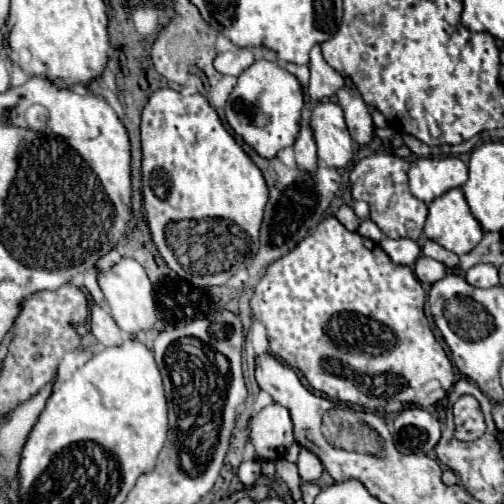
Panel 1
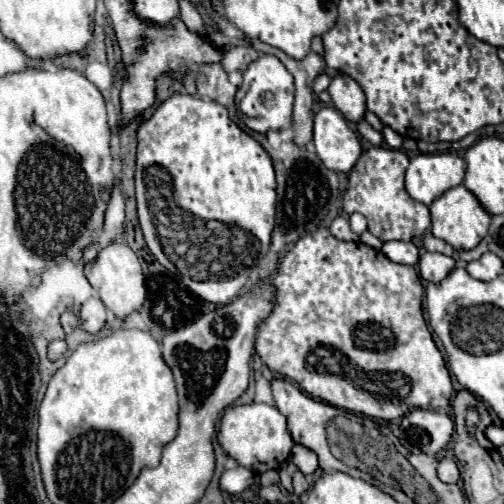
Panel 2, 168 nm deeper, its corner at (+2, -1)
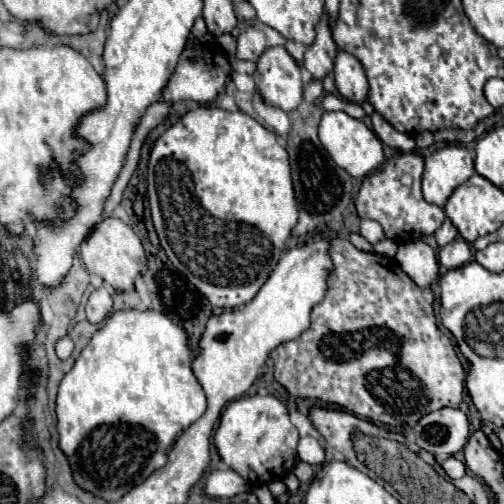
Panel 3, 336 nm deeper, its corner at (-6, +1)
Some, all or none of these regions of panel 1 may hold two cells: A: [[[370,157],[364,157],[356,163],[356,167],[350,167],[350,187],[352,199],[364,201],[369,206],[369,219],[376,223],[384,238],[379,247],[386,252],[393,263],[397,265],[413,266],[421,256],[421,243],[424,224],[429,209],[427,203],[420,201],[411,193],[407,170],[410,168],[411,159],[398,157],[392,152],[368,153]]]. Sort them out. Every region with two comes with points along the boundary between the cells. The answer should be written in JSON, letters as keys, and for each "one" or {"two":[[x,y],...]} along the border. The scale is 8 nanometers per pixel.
{"A":{"two":[[384,236],[390,238],[408,237],[419,241]]}}

